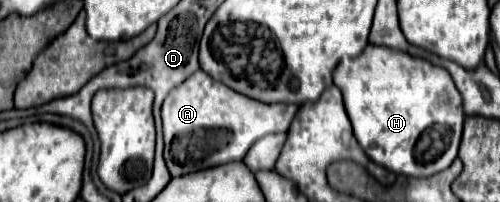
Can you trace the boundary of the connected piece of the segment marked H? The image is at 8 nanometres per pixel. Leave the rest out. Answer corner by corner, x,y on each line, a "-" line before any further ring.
369,44
361,56
339,62
333,82
343,92
357,142
375,164
395,174
427,178
449,168
457,158
465,116
447,70
405,52

